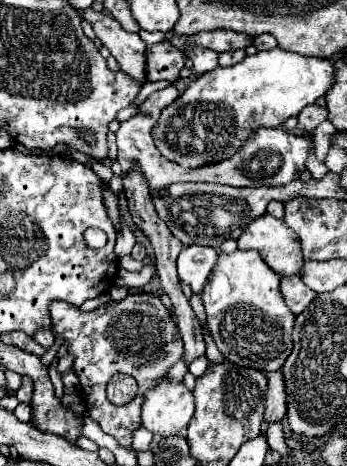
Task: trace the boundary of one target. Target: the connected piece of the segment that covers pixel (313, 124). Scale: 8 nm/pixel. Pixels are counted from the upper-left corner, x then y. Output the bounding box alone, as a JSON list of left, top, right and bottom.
[299,106,327,132]

